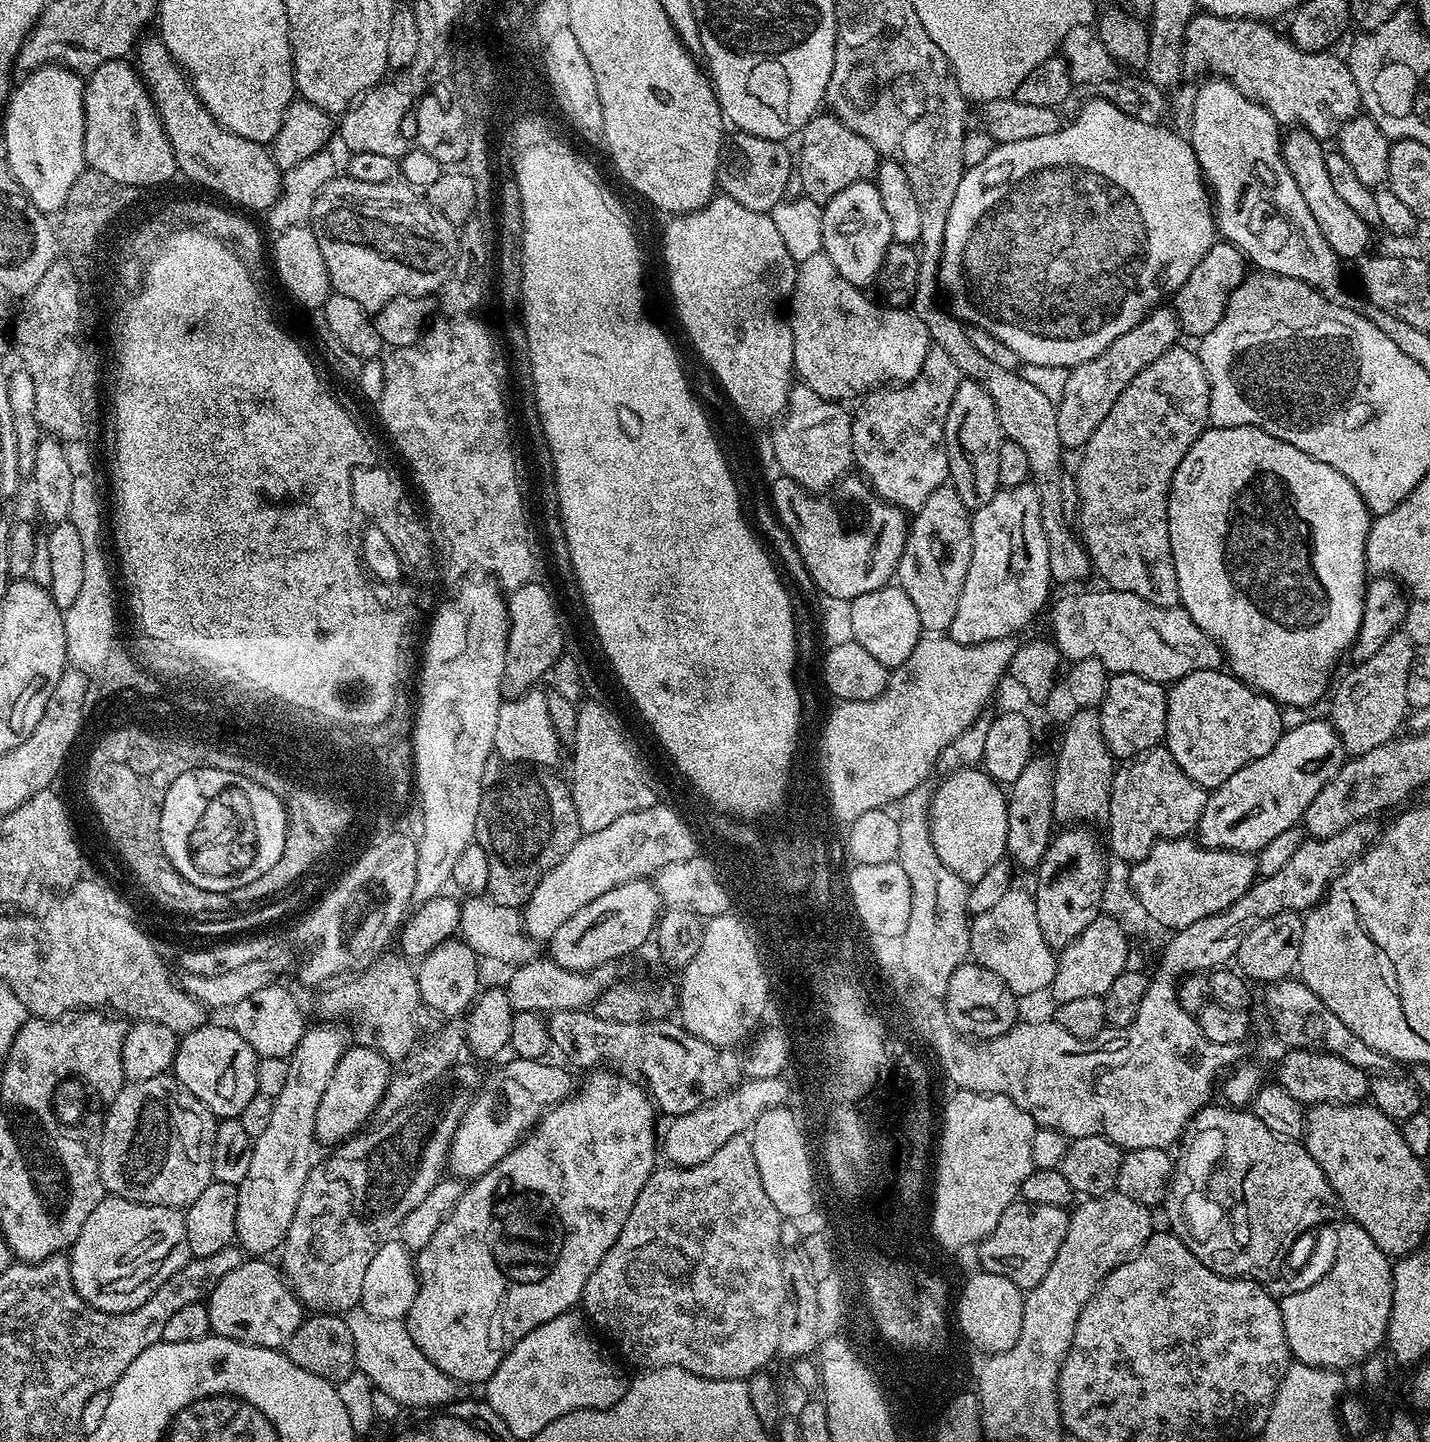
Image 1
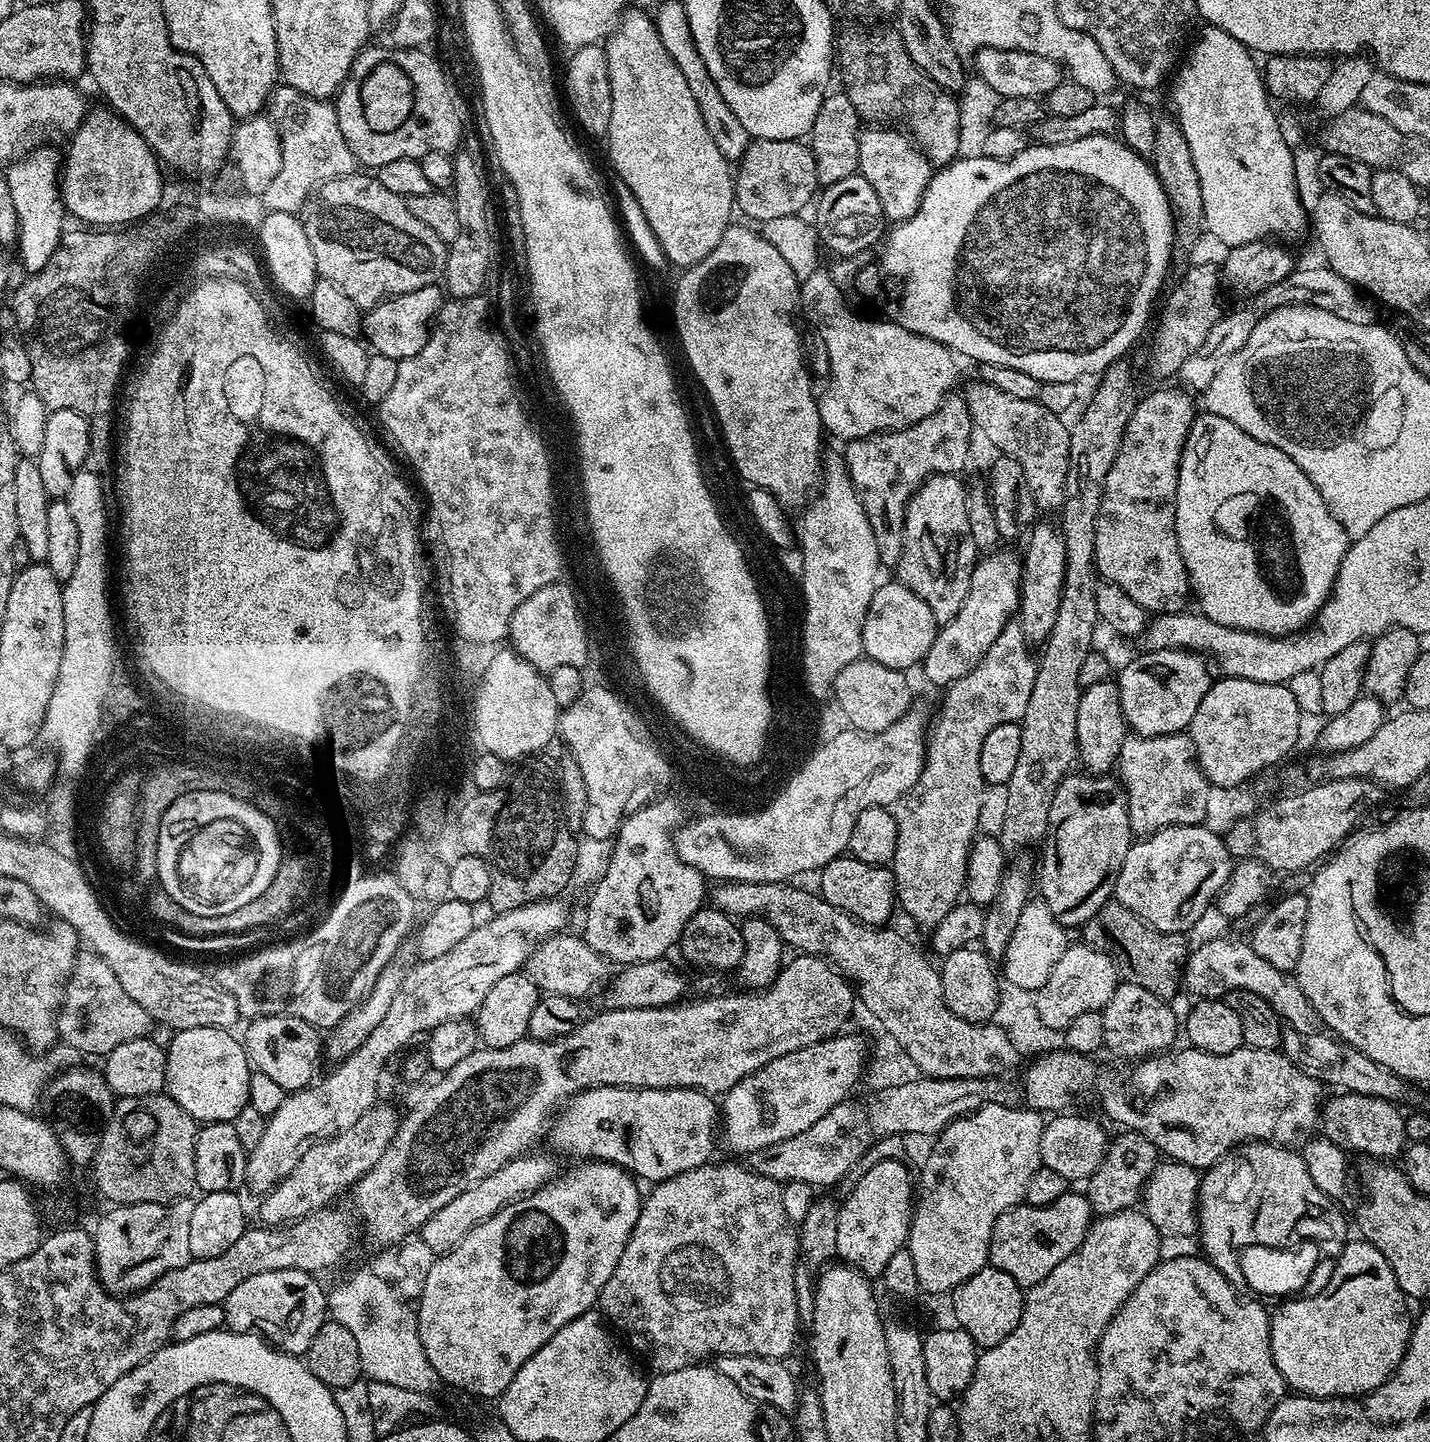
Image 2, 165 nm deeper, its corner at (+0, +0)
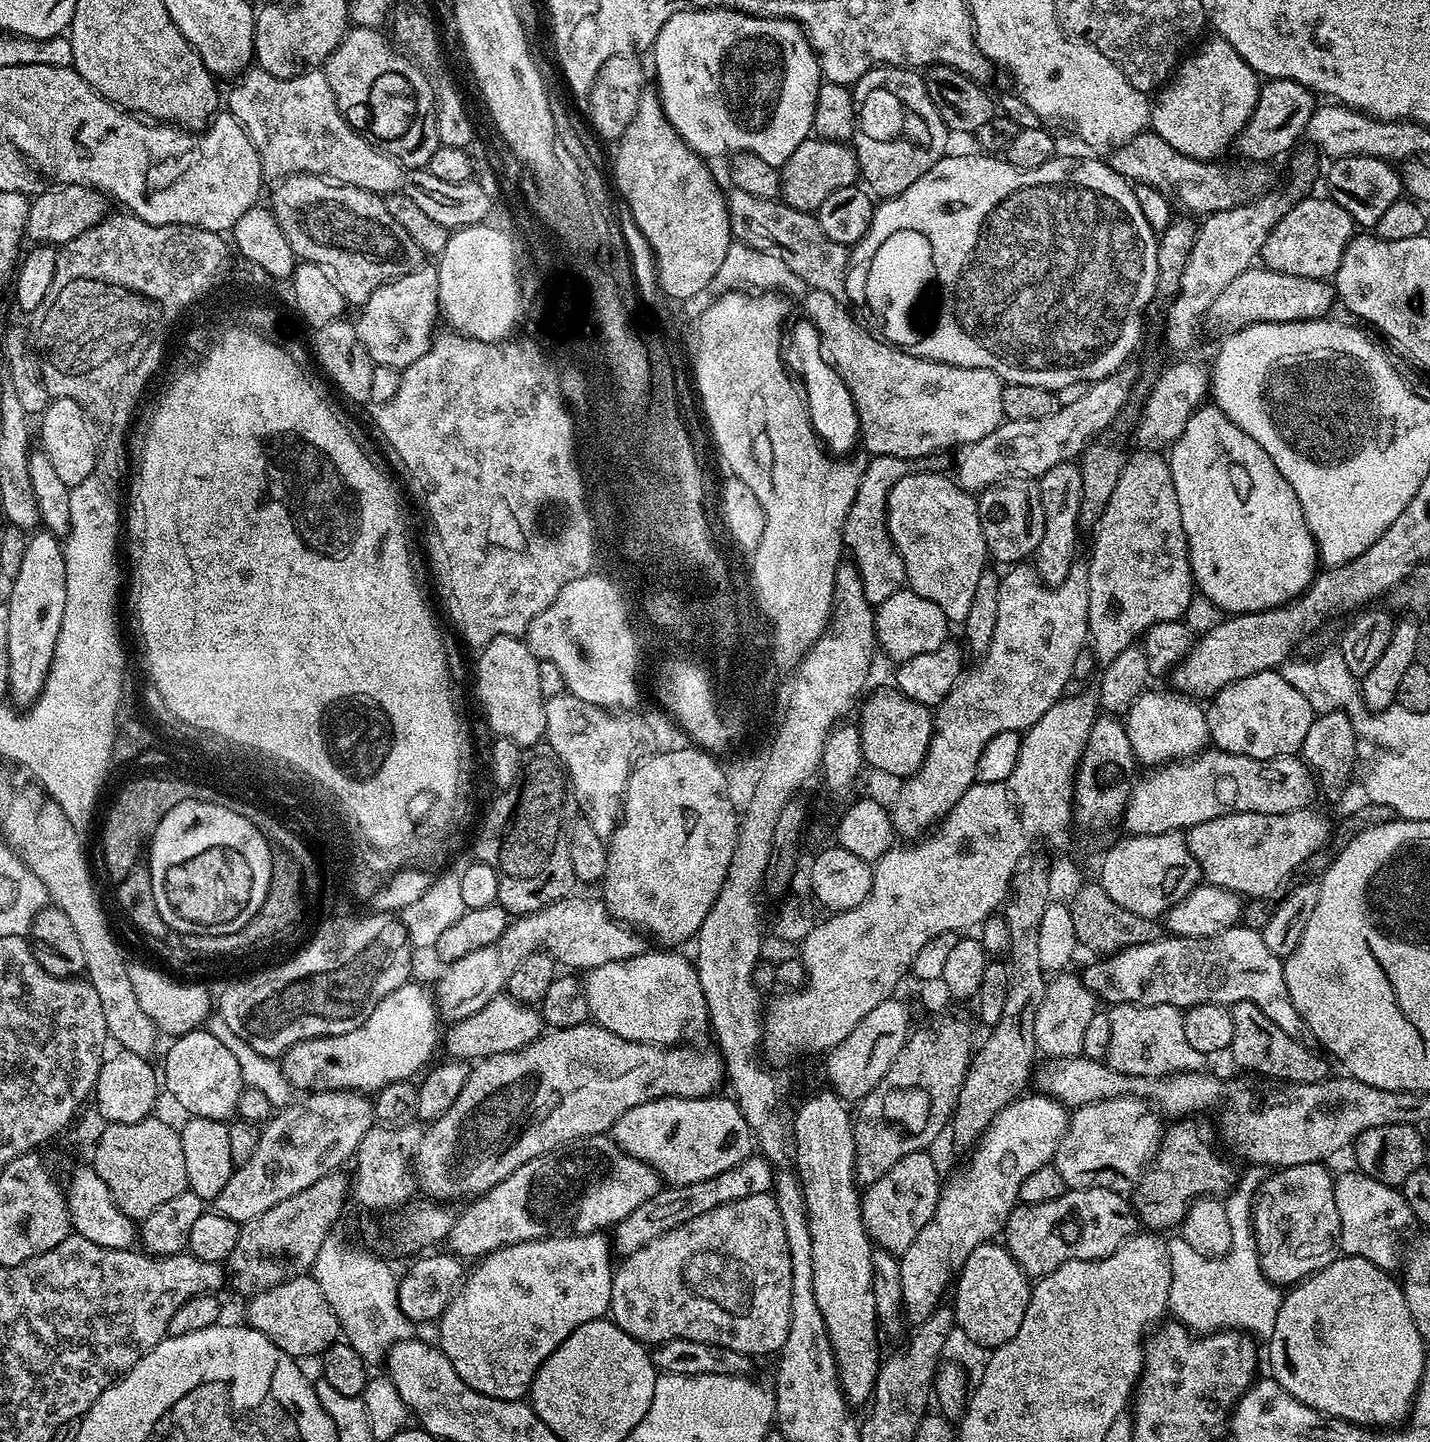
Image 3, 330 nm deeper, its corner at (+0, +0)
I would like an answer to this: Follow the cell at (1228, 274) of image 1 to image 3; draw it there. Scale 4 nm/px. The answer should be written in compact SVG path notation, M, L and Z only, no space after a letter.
M1305 195L1272 227L1266 242L1260 248L1259 259L1263 267L1282 274L1294 274L1315 280L1335 277L1342 262L1342 254L1352 241L1354 221L1331 198L1312 195Z

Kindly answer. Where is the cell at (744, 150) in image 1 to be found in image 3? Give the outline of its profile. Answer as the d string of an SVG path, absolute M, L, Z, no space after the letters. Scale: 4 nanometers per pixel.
M809 138L790 154L790 158L779 169L780 196L783 203L803 212L815 213L822 202L842 187L855 185L861 179L860 161L847 143L839 140Z

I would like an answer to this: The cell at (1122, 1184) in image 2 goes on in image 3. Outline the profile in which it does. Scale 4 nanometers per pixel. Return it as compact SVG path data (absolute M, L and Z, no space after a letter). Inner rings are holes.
M1184 1118L1163 1133L1156 1149L1154 1163L1140 1177L1139 1184L1130 1193L1130 1203L1136 1219L1145 1229L1160 1234L1163 1228L1183 1225L1188 1208L1201 1197L1227 1193L1237 1183L1235 1172L1224 1160L1216 1160L1210 1145L1204 1141L1195 1119ZM1156 1164L1156 1165L1155 1165Z

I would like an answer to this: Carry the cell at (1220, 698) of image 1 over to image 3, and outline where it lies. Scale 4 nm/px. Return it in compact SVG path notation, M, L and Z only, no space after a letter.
M1279 671L1259 672L1250 678L1221 688L1207 705L1208 734L1211 743L1221 752L1269 760L1275 756L1299 753L1306 742L1314 713L1310 702L1286 682Z

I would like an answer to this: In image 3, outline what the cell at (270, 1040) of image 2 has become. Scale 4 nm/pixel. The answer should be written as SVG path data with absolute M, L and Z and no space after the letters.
M409 982L395 990L354 1030L337 1036L319 1036L295 1044L288 1049L282 1057L284 1076L293 1089L304 1088L305 1093L309 1092L333 1092L334 1090L355 1090L365 1094L375 1094L388 1084L399 1080L412 1080L417 1074L423 1073L429 1067L428 1059L432 1051L438 1048L438 1032L436 1036L436 1020L438 1021L438 1009L433 997L424 988L419 988L415 982Z

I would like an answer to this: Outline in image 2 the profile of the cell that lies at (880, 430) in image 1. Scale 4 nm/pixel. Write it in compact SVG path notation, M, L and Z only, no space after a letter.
M950 394L938 406L938 410L922 418L922 422L911 424L909 428L897 428L894 432L876 432L867 438L850 440L843 445L842 455L850 474L850 482L858 494L858 502L862 502L862 510L866 510L866 518L870 518L870 530L874 530L874 542L878 542L880 563L885 569L895 569L902 558L904 519L910 498L931 476L963 473L963 468L968 464L968 451L972 448L972 432L974 436L970 410L963 395Z

